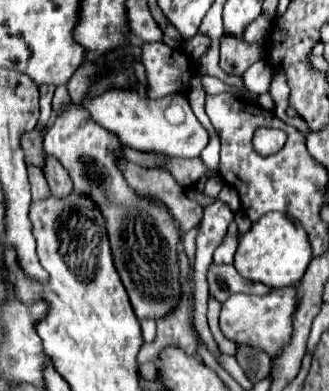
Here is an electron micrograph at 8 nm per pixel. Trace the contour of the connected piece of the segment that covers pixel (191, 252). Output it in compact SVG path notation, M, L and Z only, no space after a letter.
M200 224L196 225L192 230L188 231L186 235L182 238L182 244L184 247L184 251L187 254L187 256L190 259L191 262L191 268L189 277L193 277L193 268L194 268L194 262L195 262L195 251L196 251L196 237L198 235L198 231L200 228Z

